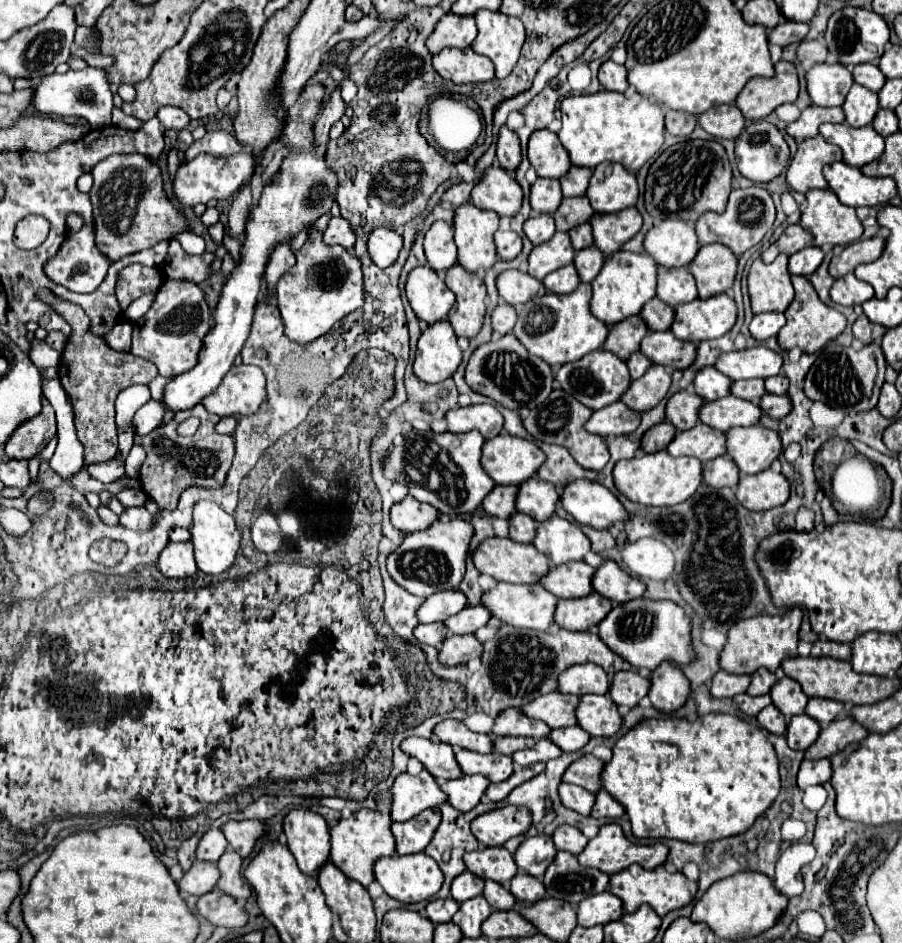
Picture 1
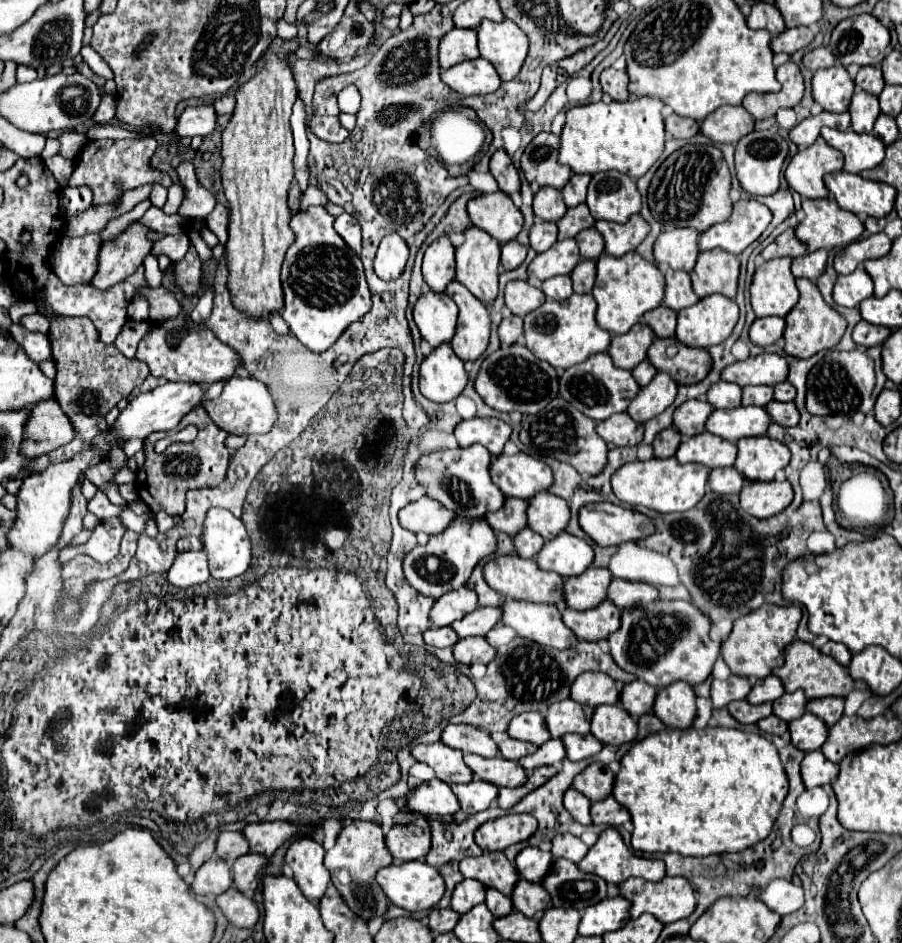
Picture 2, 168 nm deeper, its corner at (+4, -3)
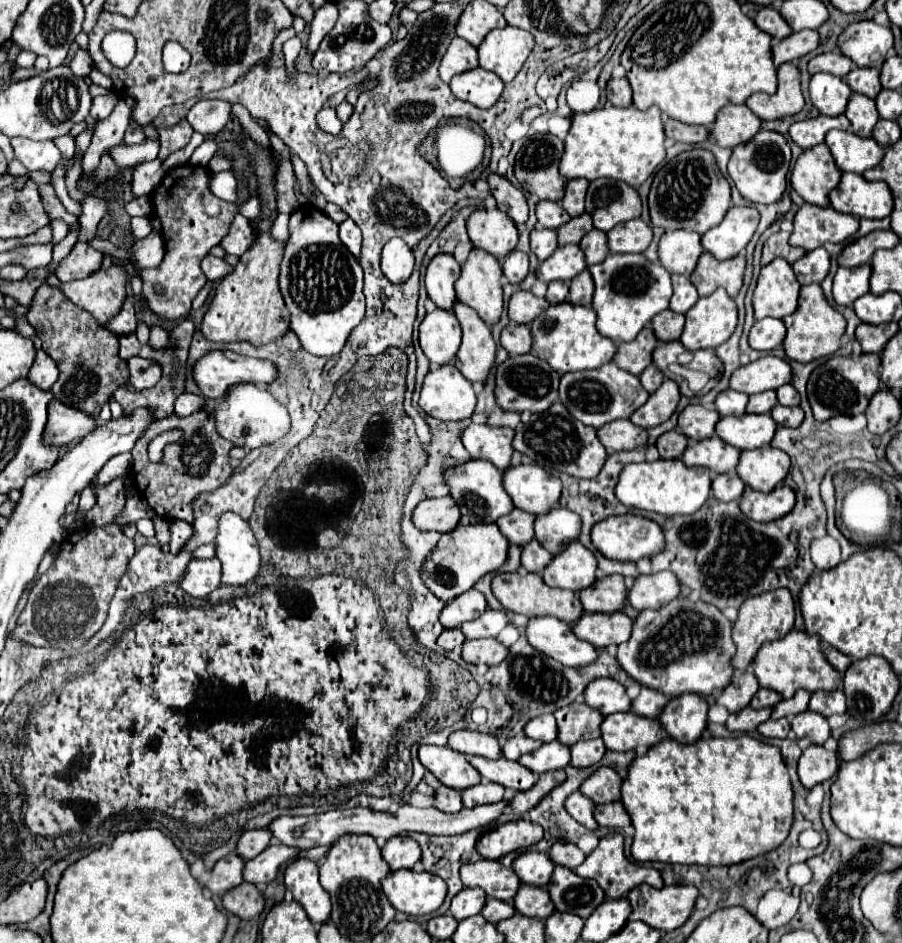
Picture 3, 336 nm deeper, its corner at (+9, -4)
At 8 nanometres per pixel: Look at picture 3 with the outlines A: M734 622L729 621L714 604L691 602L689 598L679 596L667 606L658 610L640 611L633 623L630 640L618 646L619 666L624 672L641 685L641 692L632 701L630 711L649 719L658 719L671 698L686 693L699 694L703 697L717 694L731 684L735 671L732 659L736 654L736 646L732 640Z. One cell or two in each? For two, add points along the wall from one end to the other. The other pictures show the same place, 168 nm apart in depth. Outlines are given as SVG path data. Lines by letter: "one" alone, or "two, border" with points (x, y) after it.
A: two, border (641, 686), (646, 685), (657, 689), (669, 699)

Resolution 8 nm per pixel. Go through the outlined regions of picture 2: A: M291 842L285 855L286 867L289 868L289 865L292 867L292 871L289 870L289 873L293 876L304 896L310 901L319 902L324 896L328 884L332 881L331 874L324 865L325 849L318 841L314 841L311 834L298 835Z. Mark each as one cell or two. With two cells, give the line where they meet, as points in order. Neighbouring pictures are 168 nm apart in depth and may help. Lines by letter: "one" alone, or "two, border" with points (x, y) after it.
A: one

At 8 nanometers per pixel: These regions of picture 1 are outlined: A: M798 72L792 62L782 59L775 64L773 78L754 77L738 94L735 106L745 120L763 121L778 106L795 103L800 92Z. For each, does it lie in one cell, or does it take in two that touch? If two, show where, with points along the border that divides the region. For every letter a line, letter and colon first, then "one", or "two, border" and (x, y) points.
A: one

